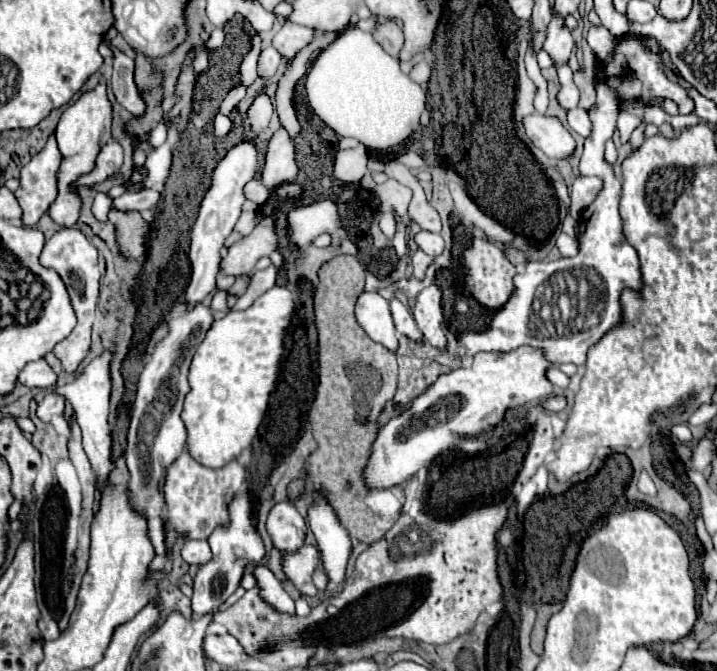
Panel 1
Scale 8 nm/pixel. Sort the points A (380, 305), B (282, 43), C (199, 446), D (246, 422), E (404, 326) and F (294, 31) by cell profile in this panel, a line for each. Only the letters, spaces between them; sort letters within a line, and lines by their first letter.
A
B F
C D
E

